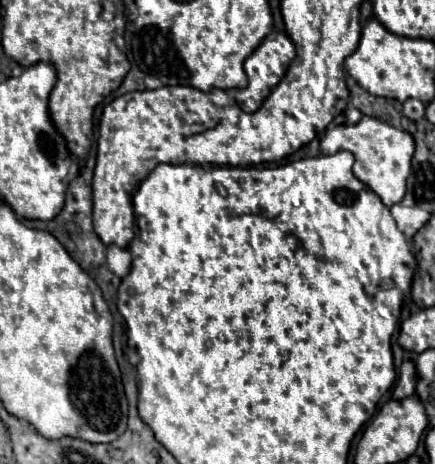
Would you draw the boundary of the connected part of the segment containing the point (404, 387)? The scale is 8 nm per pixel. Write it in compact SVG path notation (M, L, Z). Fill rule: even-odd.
M406 360L400 366L400 374L398 374L398 382L392 390L392 398L404 400L404 398L412 396L414 392L416 392L416 368L412 366L412 360Z

